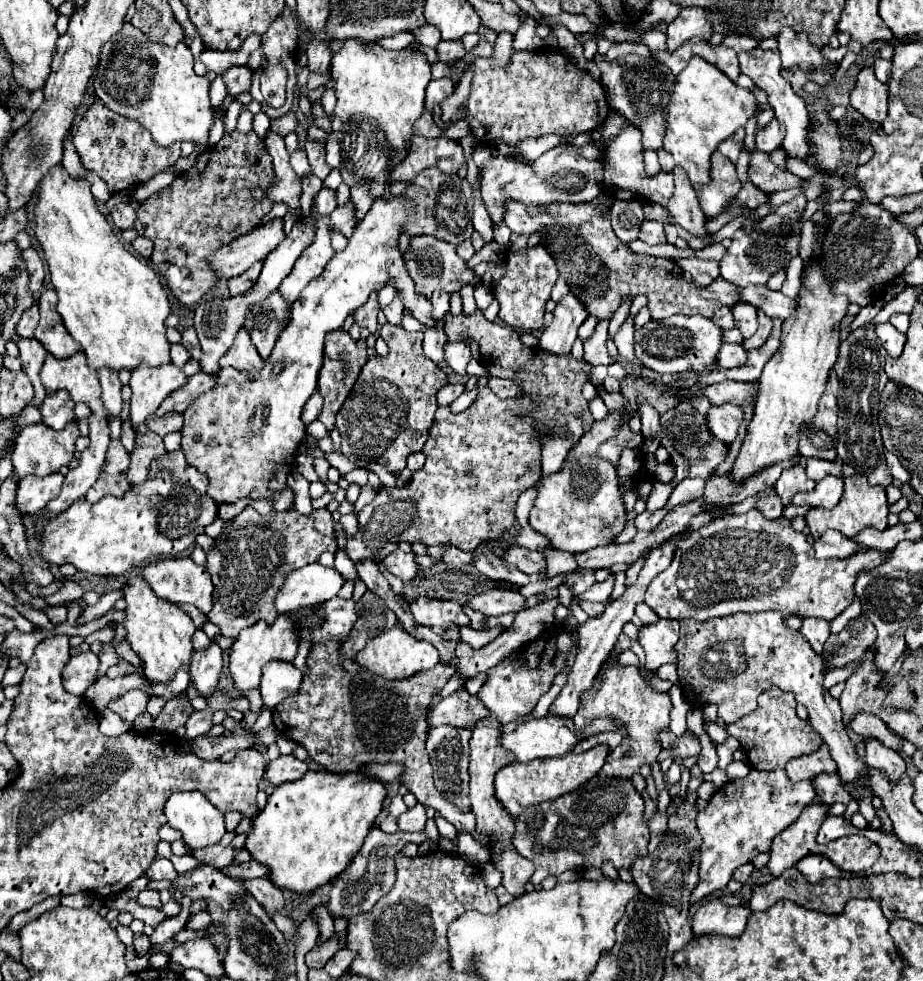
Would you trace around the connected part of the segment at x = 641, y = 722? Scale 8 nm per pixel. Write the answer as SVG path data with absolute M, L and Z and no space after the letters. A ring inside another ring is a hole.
M614 645L610 655L610 667L602 667L594 679L594 685L580 695L580 707L574 715L574 725L582 729L592 721L592 717L620 717L624 721L624 729L628 737L614 751L608 753L604 767L600 769L600 777L632 777L640 771L642 763L654 763L660 753L658 733L666 731L670 725L670 695L658 693L636 667L618 665L618 655L622 653L620 645Z

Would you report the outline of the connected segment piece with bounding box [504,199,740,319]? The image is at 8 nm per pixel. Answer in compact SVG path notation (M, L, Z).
M508 199L504 201L504 223L520 235L532 235L532 233L540 233L540 243L548 245L548 251L552 253L552 257L556 259L558 271L562 277L566 277L570 291L580 299L580 301L588 301L590 303L590 313L596 315L598 319L604 317L612 317L612 313L618 309L620 301L624 295L636 295L636 293L644 293L648 295L648 309L652 311L652 319L664 319L664 317L672 317L676 313L680 315L702 315L702 317L712 317L712 313L716 309L720 309L722 305L734 305L740 301L738 297L738 289L736 285L728 285L724 279L716 279L712 285L708 287L696 287L694 283L686 281L682 277L682 269L672 263L670 259L660 259L660 257L650 257L650 255L636 255L630 253L630 249L626 247L626 243L622 243L610 225L610 209L604 205L592 207L590 203L580 203L580 205L572 205L572 203L552 203L552 205L524 205L520 201Z

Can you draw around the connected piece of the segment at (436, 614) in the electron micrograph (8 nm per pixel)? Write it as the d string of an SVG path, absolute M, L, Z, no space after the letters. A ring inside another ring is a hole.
M414 597L410 611L420 625L426 627L444 627L446 623L456 623L460 627L470 625L464 607L456 601L442 601L442 599L428 599L428 597Z

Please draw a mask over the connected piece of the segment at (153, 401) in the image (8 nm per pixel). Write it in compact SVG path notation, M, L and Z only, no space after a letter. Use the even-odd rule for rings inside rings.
M138 365L132 371L130 389L132 389L132 401L130 401L130 419L132 425L144 423L164 401L164 397L178 387L182 387L188 381L184 371L176 365L160 365L160 367L148 367Z

